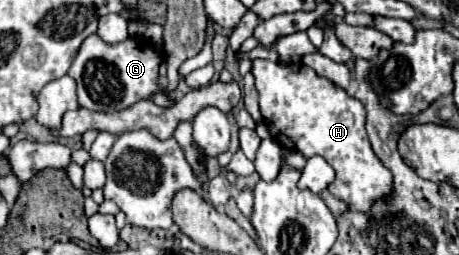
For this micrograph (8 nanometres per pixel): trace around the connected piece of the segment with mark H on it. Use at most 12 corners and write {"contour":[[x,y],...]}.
{"contour":[[255,59],[271,137],[333,169],[355,211],[391,191],[365,107],[311,67]]}

